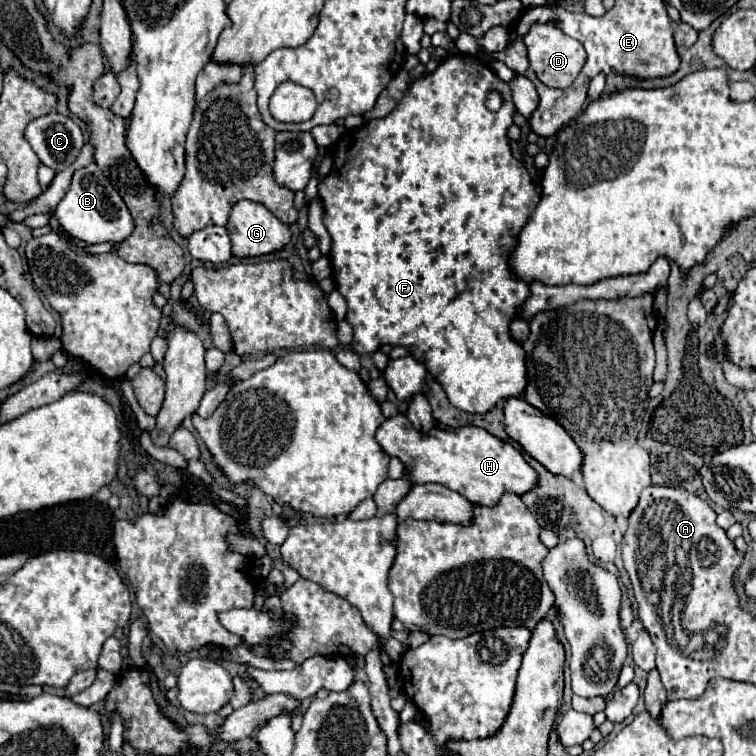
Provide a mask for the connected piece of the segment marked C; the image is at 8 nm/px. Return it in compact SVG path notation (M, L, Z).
M48 113L28 123L26 141L46 167L64 171L78 157L84 135L70 117Z

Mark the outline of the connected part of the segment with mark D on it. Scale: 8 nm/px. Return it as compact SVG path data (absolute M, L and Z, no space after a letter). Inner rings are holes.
M532 23L524 35L524 45L528 49L528 59L536 77L548 87L570 87L586 61L584 47L576 39L566 37L558 23Z

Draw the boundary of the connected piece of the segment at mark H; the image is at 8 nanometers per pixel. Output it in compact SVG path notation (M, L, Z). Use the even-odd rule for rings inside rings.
M400 413L378 427L376 441L390 457L398 457L404 463L410 485L440 483L476 505L496 505L506 491L522 495L530 491L538 479L536 471L524 461L520 451L480 427L432 427L430 431L418 431L410 425L406 415Z

